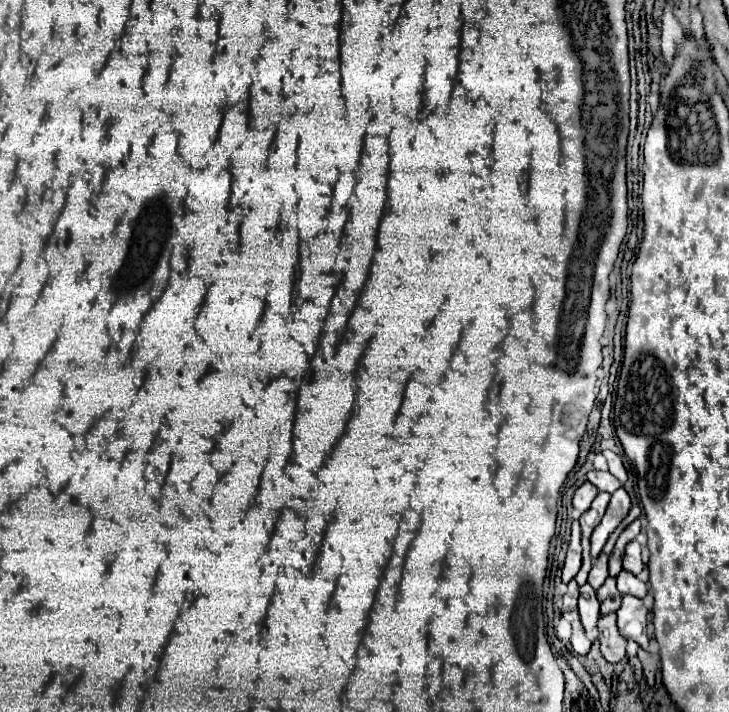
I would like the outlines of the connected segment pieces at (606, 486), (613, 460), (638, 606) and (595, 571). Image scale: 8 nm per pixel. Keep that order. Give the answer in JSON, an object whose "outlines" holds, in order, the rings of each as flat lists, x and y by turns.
{"outlines":[[[590,470,588,472,588,480,598,488,598,490,602,490,602,492,608,492,608,494,612,494,612,492,616,492,622,484,610,474,610,472,598,472,598,470]],[[604,450,602,454,604,454,604,458,608,460,608,470,610,470,620,482,626,482,626,470,624,470,624,466,622,466,620,456,614,454,612,450]],[[624,596,622,606,616,612,618,614,618,630,624,638,630,638,638,642,644,650,648,648,646,638,646,622,648,622,648,610,644,608,642,600,636,596]],[[616,534,610,536,610,540,606,542,604,550,600,552,600,556,596,558,596,562,594,562,592,570,590,570,588,584,590,584,594,590,598,590,598,588,604,584,604,580,608,578,608,556,610,556,610,552,612,552,612,548,614,548,614,538,616,538]]]}

